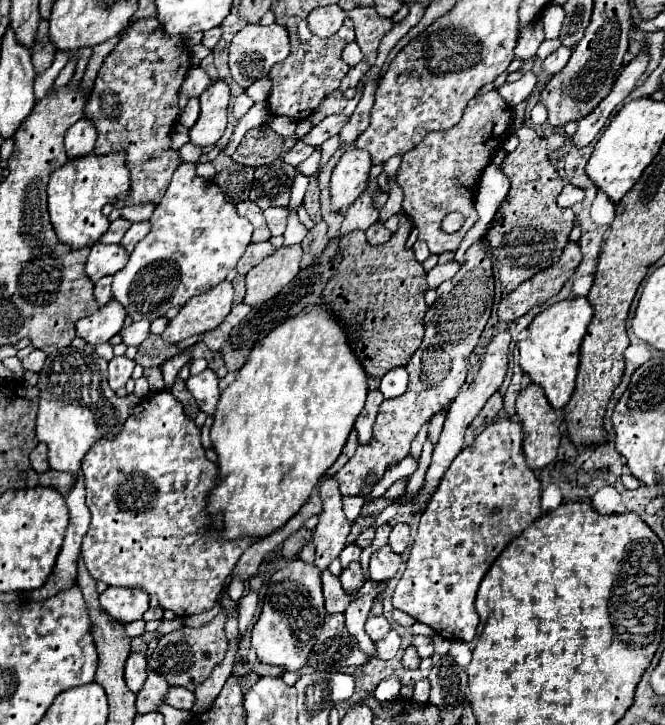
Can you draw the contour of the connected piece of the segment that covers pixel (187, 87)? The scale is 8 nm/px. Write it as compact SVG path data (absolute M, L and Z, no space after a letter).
M192 66L178 90L178 94L186 94L188 98L192 96L200 96L204 92L204 88L210 86L210 78L208 74L200 68L200 66Z

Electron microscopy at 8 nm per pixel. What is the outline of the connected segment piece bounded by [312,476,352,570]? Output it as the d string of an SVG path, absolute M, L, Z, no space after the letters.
M336 476L326 478L322 482L320 500L322 500L322 512L318 514L320 522L312 538L316 544L314 564L318 566L318 570L326 570L328 564L342 552L352 524L346 520L342 512L342 494Z

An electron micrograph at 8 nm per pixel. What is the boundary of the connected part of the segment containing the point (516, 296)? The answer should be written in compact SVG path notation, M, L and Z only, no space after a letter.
M568 242L558 262L538 272L538 276L534 276L532 280L526 280L524 284L520 284L520 288L512 290L510 294L504 294L504 298L498 304L500 320L514 322L534 306L540 306L548 298L556 296L564 286L564 282L574 274L580 260L582 252L578 242Z

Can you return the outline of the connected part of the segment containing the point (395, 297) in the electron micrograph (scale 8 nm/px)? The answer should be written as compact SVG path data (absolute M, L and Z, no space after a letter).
M404 212L398 214L398 230L384 244L372 246L366 240L364 230L354 230L340 238L344 260L332 280L328 280L322 292L322 306L342 324L348 344L360 360L364 372L370 378L382 378L388 370L404 366L412 352L420 346L424 336L424 292L428 290L426 272L414 258L412 248L406 248L406 240L412 230L412 222Z

